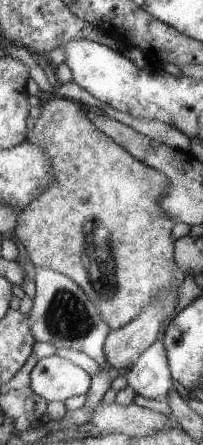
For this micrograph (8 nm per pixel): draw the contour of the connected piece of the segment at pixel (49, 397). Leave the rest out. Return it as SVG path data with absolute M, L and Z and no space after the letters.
M55 353L39 359L29 373L30 389L47 402L63 402L72 395L84 395L90 382L85 370Z

